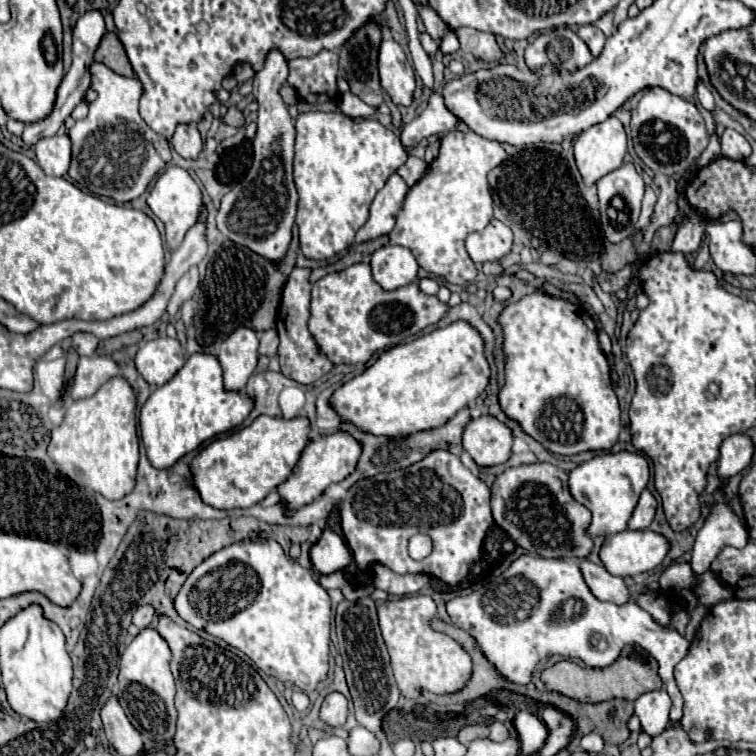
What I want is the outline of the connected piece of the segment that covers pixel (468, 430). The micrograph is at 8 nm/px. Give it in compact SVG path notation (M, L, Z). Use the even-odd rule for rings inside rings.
M480 416L464 428L462 446L480 468L504 464L510 458L512 432L496 418Z

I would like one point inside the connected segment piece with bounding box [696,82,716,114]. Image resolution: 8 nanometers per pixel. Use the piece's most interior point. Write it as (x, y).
(705, 96)

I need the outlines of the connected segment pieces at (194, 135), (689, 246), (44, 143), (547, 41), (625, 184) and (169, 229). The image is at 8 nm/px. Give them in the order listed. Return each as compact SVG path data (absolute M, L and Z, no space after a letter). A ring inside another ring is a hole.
M180 124L170 140L172 148L186 160L194 160L200 156L202 152L202 138L196 126L188 126L188 124Z
M692 216L688 222L684 222L678 228L678 232L674 236L672 250L690 254L690 252L698 250L700 242L702 242L702 236L704 236L704 220L700 216Z
M68 134L42 138L36 146L36 158L44 174L48 176L64 176L70 164L70 138Z
M558 28L540 34L528 48L526 48L526 64L528 68L552 66L558 70L578 70L588 66L594 58L588 46L568 28Z
M626 162L618 170L600 178L596 186L598 186L598 198L600 198L600 222L602 222L604 236L610 242L622 242L624 238L630 238L634 234L634 224L640 216L640 204L644 198L642 176L636 172L632 162Z
M170 166L154 184L146 202L148 202L150 210L162 220L166 246L170 252L174 252L176 246L180 246L180 242L184 240L184 234L198 222L198 216L202 210L202 192L200 192L198 184L192 180L192 176L184 168Z

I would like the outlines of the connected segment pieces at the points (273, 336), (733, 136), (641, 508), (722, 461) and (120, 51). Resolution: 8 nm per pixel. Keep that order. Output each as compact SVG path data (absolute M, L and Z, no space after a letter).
M272 328L272 330L260 332L260 348L258 348L258 352L266 354L266 356L274 356L276 350L278 350L278 334L276 334L276 330Z
M724 130L720 140L722 140L722 156L724 158L730 158L730 160L748 160L750 158L752 146L742 134L738 134L734 130Z
M646 488L646 490L642 492L642 496L640 496L640 502L638 502L638 506L636 506L636 510L634 510L630 522L628 522L628 528L630 528L630 530L644 530L644 528L648 528L650 522L654 520L656 506L658 506L656 498L654 498L652 492Z
M732 434L722 442L720 458L716 466L722 486L726 486L734 474L742 472L750 464L752 454L754 454L754 446L746 434Z
M106 32L106 36L102 38L102 42L100 42L98 50L96 50L94 60L108 66L110 70L116 70L116 74L134 76L132 66L130 66L128 58L126 58L124 46L122 46L122 42L118 40L118 36L114 32Z

